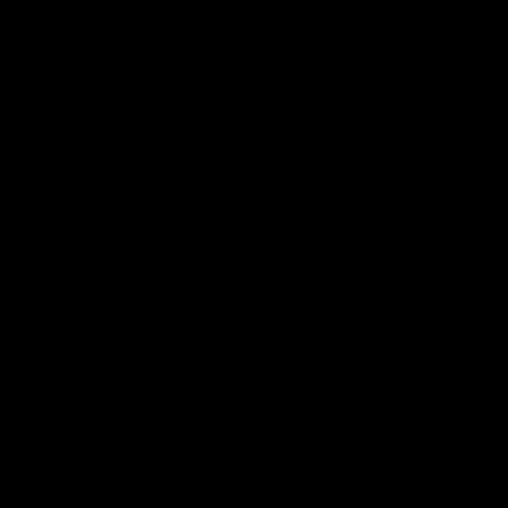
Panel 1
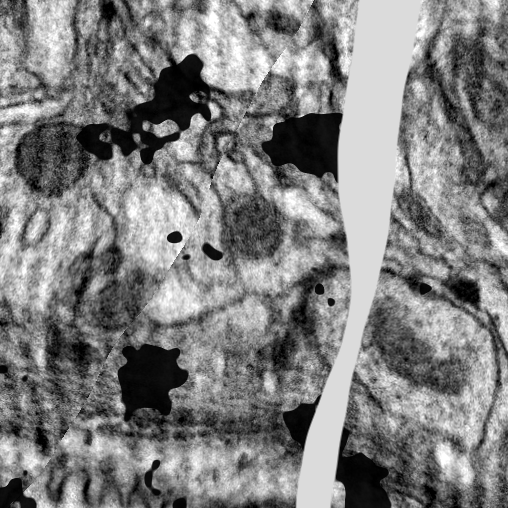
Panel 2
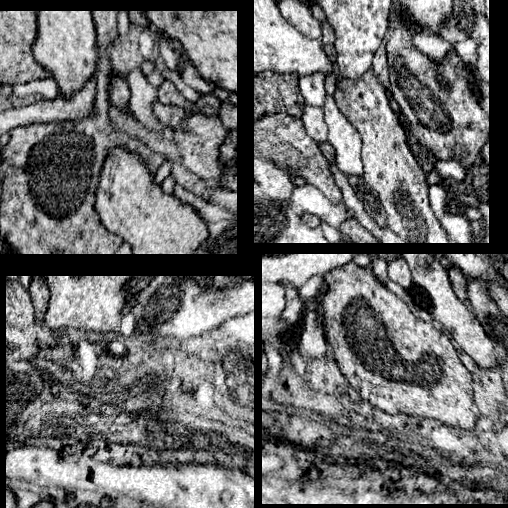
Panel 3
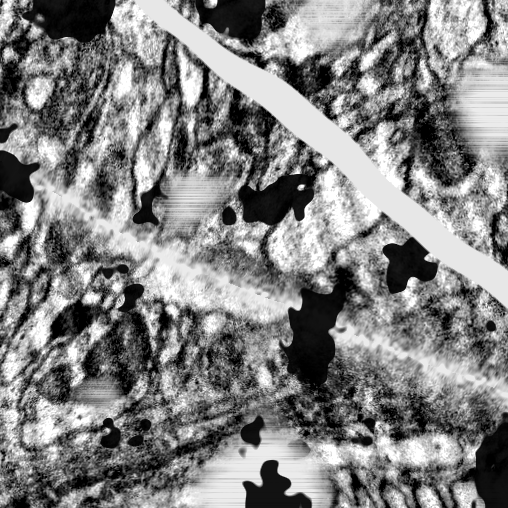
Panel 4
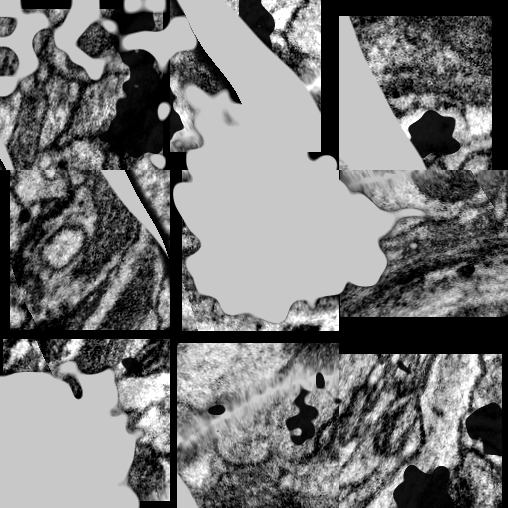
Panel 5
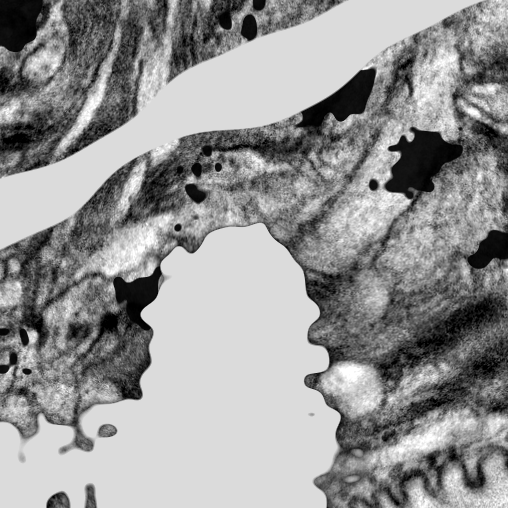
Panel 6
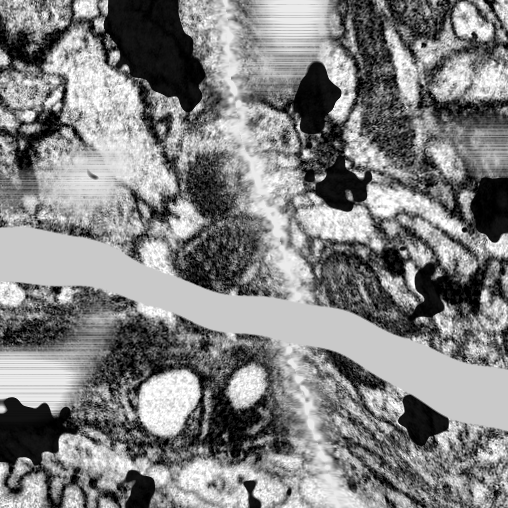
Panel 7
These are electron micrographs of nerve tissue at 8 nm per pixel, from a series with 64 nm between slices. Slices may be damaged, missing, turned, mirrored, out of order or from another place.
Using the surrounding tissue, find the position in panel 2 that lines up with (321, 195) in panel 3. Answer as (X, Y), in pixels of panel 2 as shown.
(313, 199)

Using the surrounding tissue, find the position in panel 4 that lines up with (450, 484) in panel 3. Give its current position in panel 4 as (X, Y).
(50, 507)

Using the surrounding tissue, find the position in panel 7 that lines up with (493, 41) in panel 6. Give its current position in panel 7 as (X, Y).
(23, 30)

